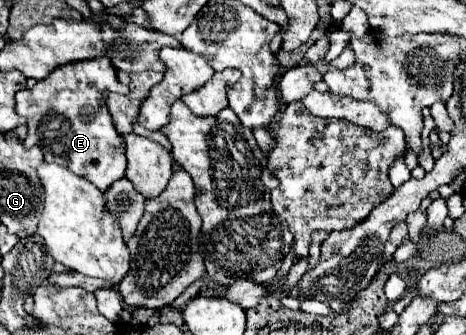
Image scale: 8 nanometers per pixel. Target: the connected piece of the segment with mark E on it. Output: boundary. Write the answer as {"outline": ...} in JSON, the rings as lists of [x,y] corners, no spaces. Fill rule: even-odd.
{"outline":[[[106,57],[60,65],[32,89],[18,91],[16,113],[24,117],[28,125],[24,147],[30,149],[32,145],[38,145],[44,153],[44,161],[70,169],[102,191],[108,189],[110,183],[124,177],[126,171],[124,139],[116,131],[104,103],[106,93],[112,91],[128,93],[128,87],[118,81],[116,69]]]}

